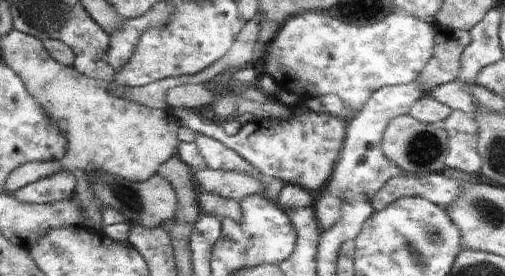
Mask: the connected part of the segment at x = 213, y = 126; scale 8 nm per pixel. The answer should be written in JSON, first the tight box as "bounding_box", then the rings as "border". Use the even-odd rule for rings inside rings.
{"bounding_box":[170,108,347,195],"border":[[[177,108],[170,111],[182,126],[221,142],[262,174],[267,174],[270,179],[279,177],[288,184],[300,185],[316,195],[325,190],[327,183],[333,177],[332,173],[346,136],[347,120],[329,113],[301,111],[301,113],[292,113],[289,120],[283,121],[257,117],[242,125],[237,134],[230,136],[225,134],[221,121],[202,120],[198,111]]]}

